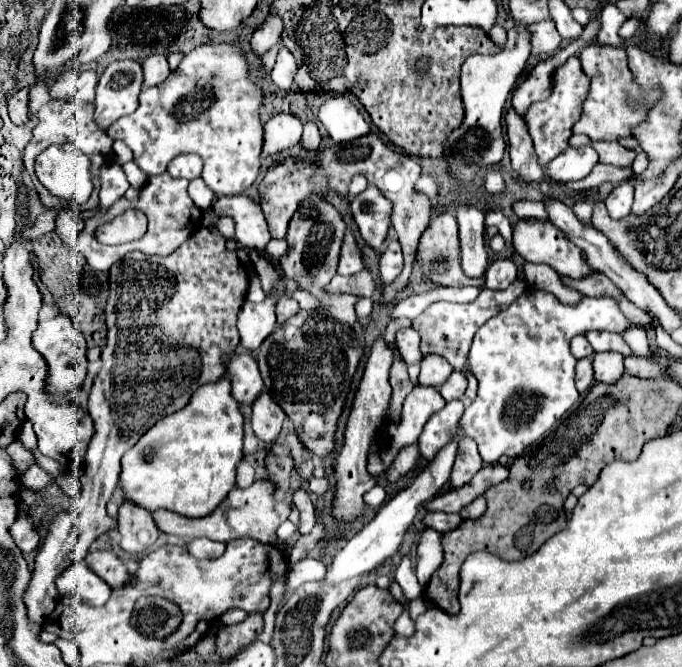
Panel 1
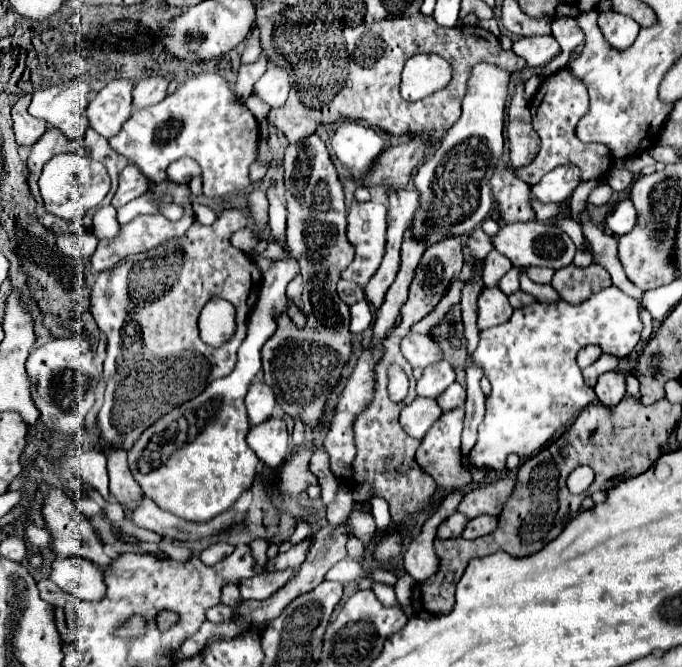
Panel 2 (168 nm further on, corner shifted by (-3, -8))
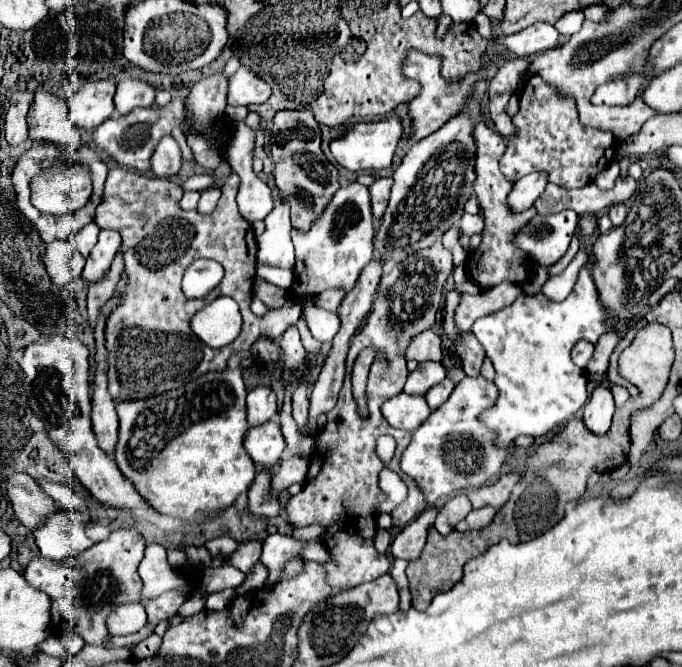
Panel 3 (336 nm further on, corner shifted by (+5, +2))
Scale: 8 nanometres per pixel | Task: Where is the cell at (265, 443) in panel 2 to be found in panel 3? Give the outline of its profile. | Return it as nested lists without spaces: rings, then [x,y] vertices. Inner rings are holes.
[[[270,421],[260,427],[252,427],[246,435],[244,447],[254,463],[262,467],[274,467],[280,461],[280,455],[286,447],[278,421]]]

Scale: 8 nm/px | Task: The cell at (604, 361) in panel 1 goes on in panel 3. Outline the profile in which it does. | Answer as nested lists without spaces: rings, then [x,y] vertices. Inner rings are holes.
[[[598,385],[590,401],[584,405],[582,421],[586,429],[590,429],[592,433],[604,435],[612,425],[612,415],[614,415],[614,397],[608,387]]]

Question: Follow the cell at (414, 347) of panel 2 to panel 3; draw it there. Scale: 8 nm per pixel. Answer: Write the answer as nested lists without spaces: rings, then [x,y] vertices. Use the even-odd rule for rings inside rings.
[[[432,331],[420,333],[418,337],[412,339],[410,347],[406,349],[406,359],[414,359],[418,363],[422,363],[422,361],[442,361],[440,337]]]

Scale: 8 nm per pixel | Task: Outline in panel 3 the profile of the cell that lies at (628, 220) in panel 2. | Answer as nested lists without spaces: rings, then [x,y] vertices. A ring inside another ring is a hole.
[[[618,203],[618,205],[610,207],[610,219],[612,219],[614,227],[620,227],[624,223],[626,215],[628,215],[628,205],[626,203]]]

